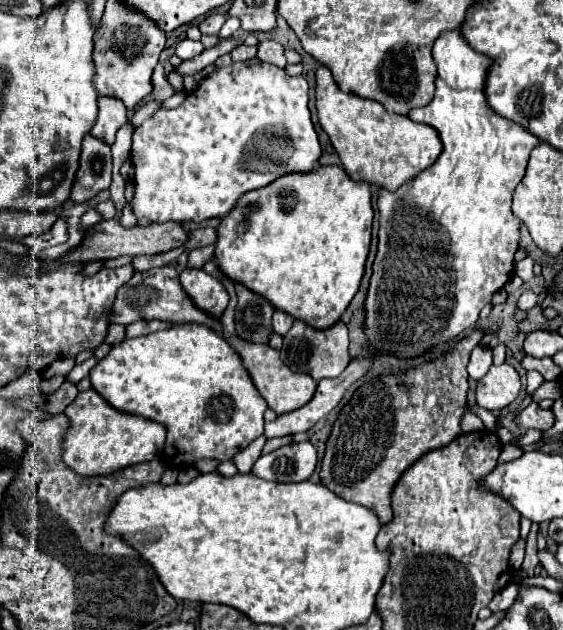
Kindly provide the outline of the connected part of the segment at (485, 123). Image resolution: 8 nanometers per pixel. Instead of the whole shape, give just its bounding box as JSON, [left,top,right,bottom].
[267,30,541,438]

